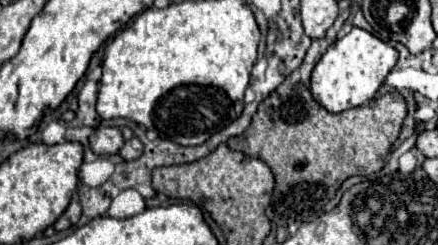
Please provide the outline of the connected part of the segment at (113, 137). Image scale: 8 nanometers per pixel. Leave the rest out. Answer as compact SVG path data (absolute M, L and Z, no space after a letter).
M97 127L93 135L89 137L91 151L97 155L113 155L119 153L123 147L123 137L121 131L115 127Z

